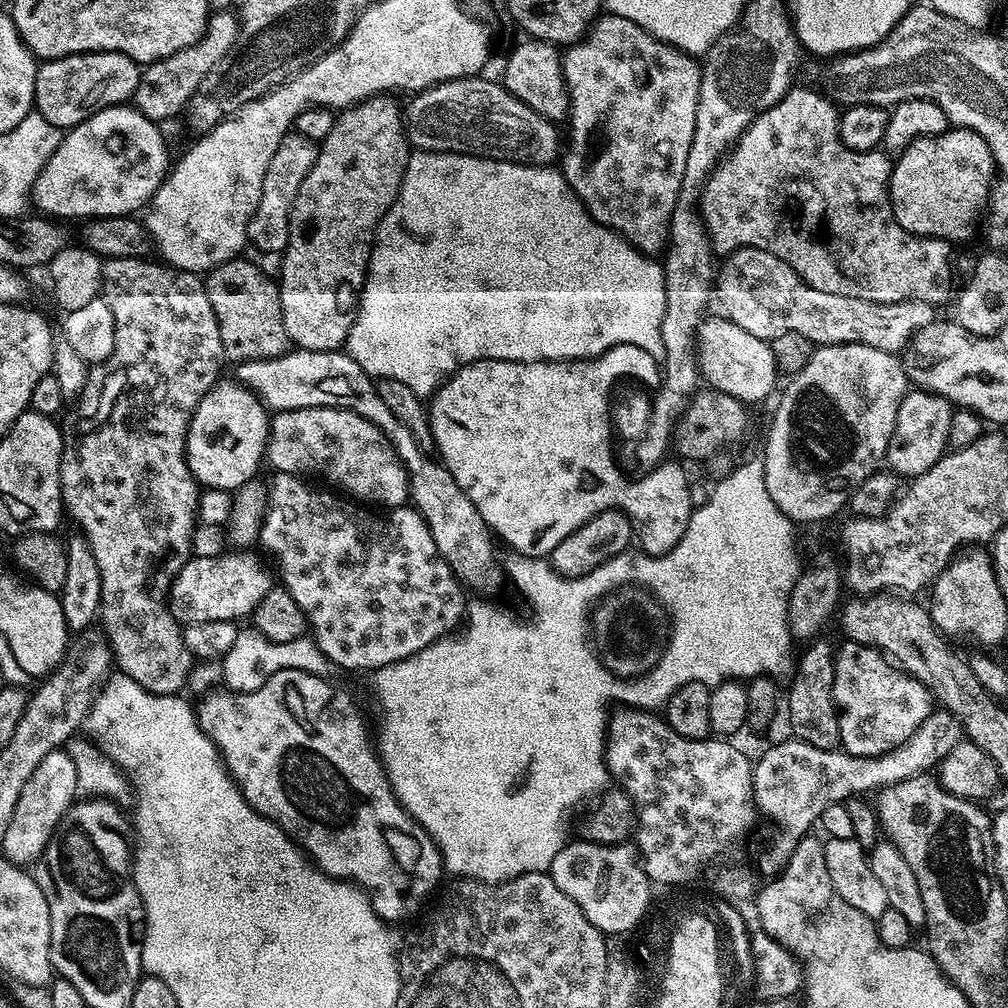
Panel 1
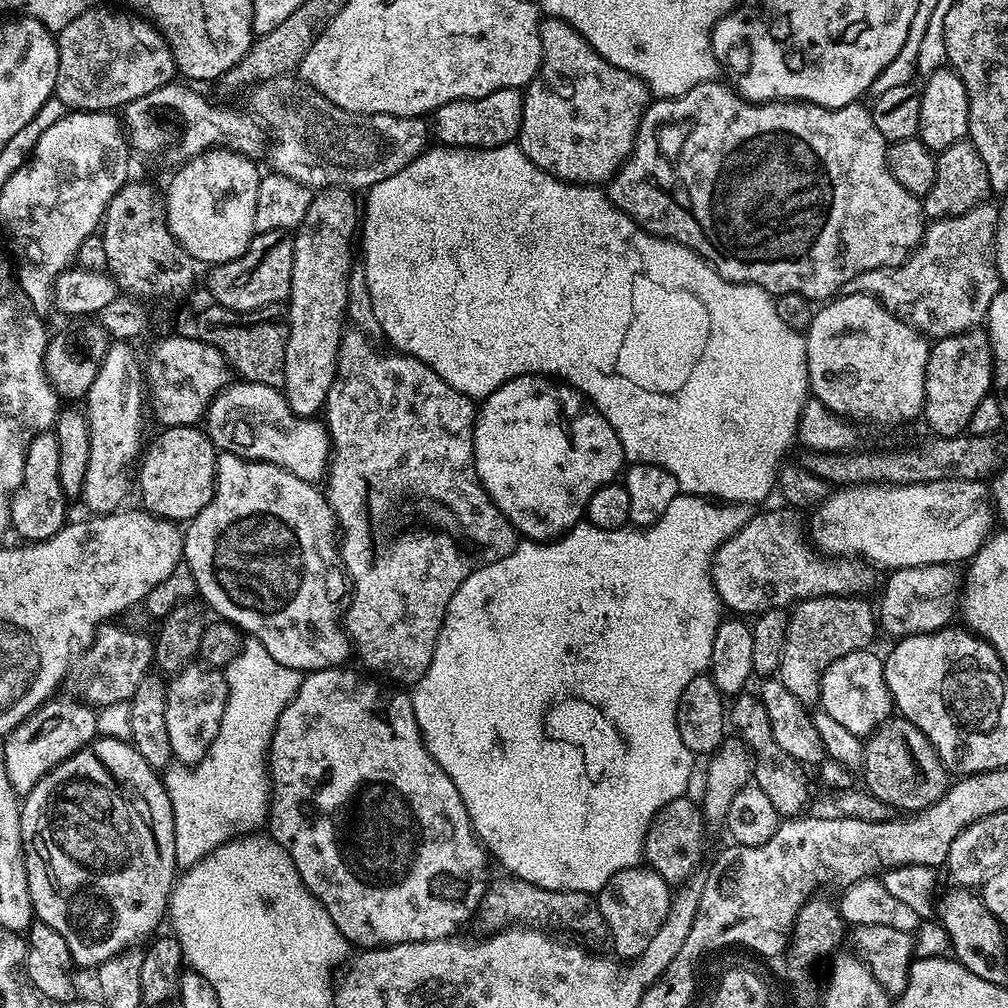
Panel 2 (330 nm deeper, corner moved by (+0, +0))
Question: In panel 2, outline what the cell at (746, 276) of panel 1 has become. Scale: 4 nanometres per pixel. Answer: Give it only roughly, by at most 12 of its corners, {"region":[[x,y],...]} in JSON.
{"region":[[997,205],[933,220],[850,278],[928,338],[981,327],[1002,287]]}

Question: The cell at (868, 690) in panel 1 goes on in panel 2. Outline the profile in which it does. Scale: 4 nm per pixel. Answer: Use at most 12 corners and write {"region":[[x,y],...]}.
{"region":[[883,659],[830,662],[818,704],[861,738],[894,712]]}

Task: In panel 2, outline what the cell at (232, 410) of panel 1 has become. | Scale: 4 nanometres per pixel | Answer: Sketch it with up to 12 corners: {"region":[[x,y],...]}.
{"region":[[164,428],[138,464],[153,516],[191,522],[216,493],[218,449]]}

